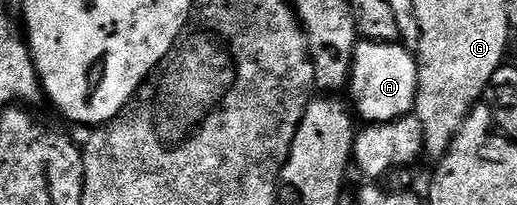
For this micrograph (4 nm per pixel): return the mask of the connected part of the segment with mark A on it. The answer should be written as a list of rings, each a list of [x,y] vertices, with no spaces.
[[[357,41],[356,51],[352,53],[351,90],[351,105],[359,117],[361,114],[365,118],[363,120],[365,123],[395,122],[398,118],[409,117],[415,111],[416,93],[418,92],[418,62],[414,57],[413,51],[395,42]]]

